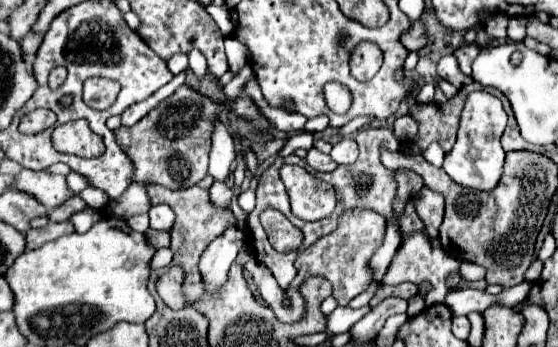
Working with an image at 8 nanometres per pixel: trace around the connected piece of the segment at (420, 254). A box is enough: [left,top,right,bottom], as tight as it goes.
[383,232,459,306]

